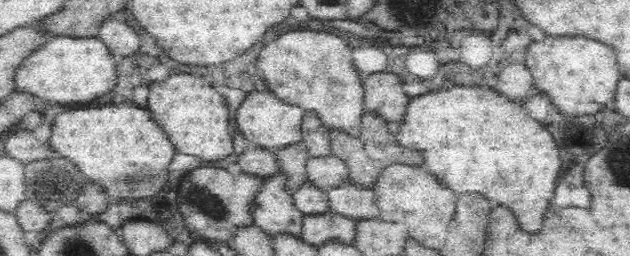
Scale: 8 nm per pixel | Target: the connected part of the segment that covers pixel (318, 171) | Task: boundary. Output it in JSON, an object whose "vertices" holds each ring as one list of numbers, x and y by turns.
{"vertices":[[331,153,326,156,309,157,304,168,306,179,324,192,339,186,347,178,345,162]]}

